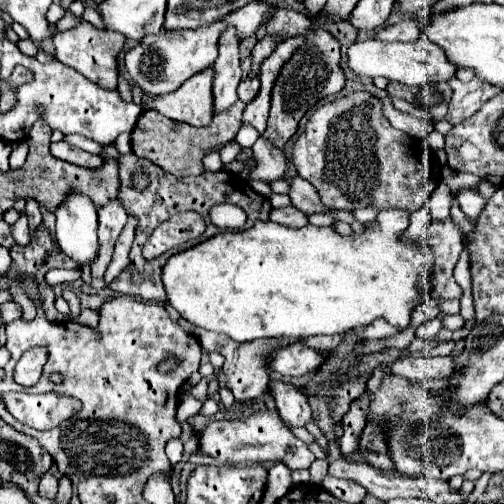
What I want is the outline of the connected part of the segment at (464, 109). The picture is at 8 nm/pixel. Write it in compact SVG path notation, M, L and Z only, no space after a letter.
M450 78L448 80L448 84L450 84L450 88L452 88L452 100L450 100L450 106L448 106L448 114L446 114L446 120L450 122L450 124L458 124L458 122L462 122L462 120L466 120L468 116L472 116L488 98L492 98L492 96L496 96L498 92L502 92L502 90L498 90L498 88L494 88L492 84L484 84L482 80L472 80L472 82L460 82L458 78Z

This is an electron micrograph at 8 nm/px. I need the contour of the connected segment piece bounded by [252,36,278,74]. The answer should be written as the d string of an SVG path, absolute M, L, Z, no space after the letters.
M264 36L256 46L254 46L254 50L252 50L252 58L254 58L254 66L252 66L252 70L258 74L258 66L260 66L260 62L264 60L264 58L268 58L272 52L274 52L274 48L276 48L276 38L274 36Z

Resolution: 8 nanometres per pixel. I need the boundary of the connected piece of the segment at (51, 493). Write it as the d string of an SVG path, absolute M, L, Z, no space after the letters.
M46 472L40 480L40 496L54 498L58 492L58 478L52 472Z

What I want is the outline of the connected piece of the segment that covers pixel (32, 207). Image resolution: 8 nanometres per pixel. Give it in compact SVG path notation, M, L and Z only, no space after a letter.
M28 200L26 204L26 216L28 216L28 224L30 224L30 234L42 226L42 212L40 212L40 204L36 200Z

